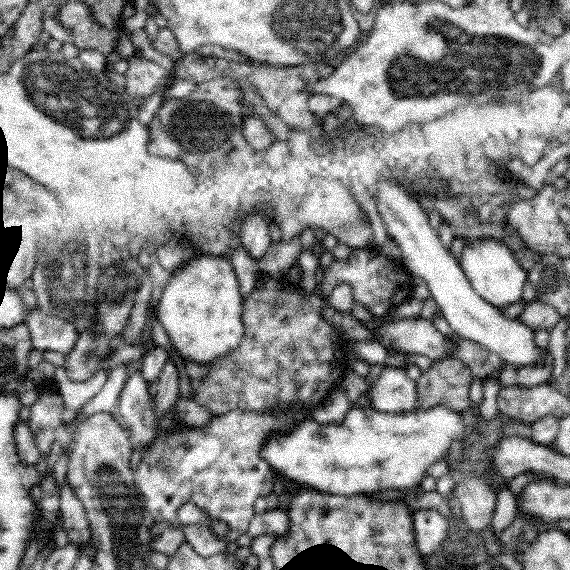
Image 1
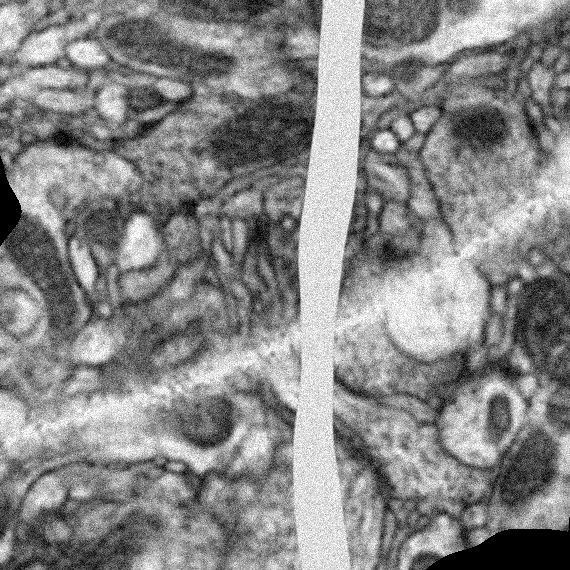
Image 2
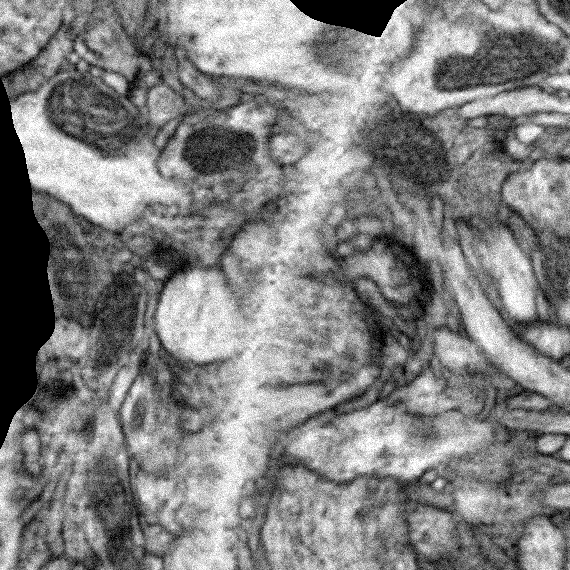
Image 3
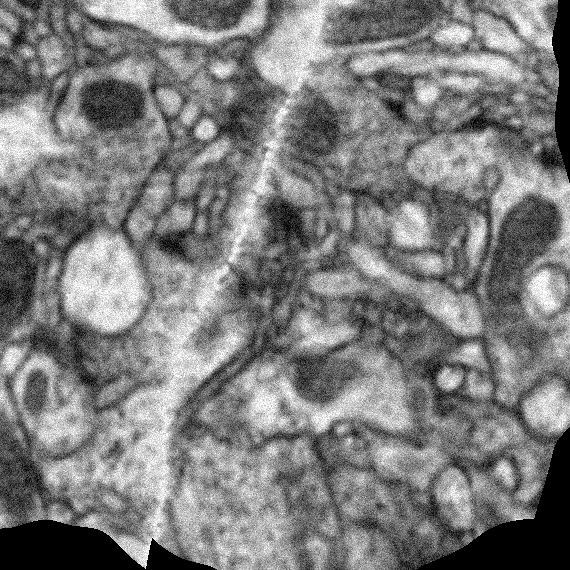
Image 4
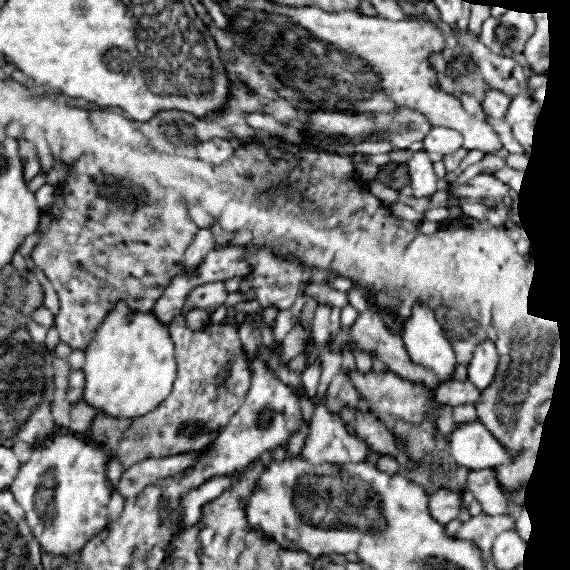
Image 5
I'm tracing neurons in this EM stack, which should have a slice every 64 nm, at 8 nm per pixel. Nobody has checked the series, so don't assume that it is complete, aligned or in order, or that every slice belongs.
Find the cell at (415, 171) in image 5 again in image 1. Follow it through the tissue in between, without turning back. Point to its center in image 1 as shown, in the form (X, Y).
(531, 149)

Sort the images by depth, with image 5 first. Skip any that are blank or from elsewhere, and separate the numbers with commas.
5, 2, 4, 3, 1

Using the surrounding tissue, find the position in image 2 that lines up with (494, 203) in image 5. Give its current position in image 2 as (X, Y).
(31, 117)

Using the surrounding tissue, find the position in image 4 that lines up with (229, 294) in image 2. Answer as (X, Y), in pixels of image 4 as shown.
(321, 271)

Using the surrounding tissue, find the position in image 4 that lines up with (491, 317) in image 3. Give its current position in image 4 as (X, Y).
(374, 252)

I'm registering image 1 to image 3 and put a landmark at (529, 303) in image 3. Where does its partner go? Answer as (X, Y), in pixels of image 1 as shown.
(518, 292)

